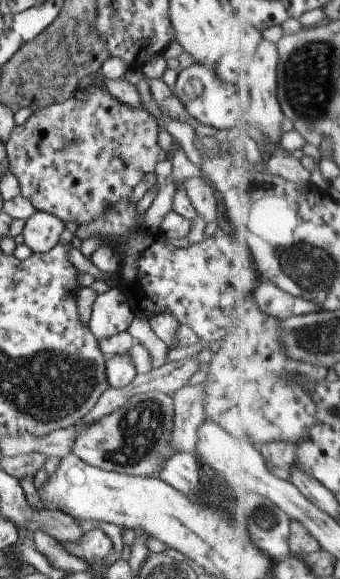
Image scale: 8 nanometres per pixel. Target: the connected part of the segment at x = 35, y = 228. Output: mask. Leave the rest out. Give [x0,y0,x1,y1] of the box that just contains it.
[22,210,66,254]

